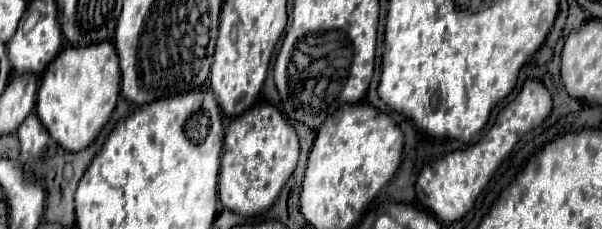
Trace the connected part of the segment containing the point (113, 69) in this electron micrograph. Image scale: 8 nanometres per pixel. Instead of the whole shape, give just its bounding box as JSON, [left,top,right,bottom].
[37,41,121,151]

